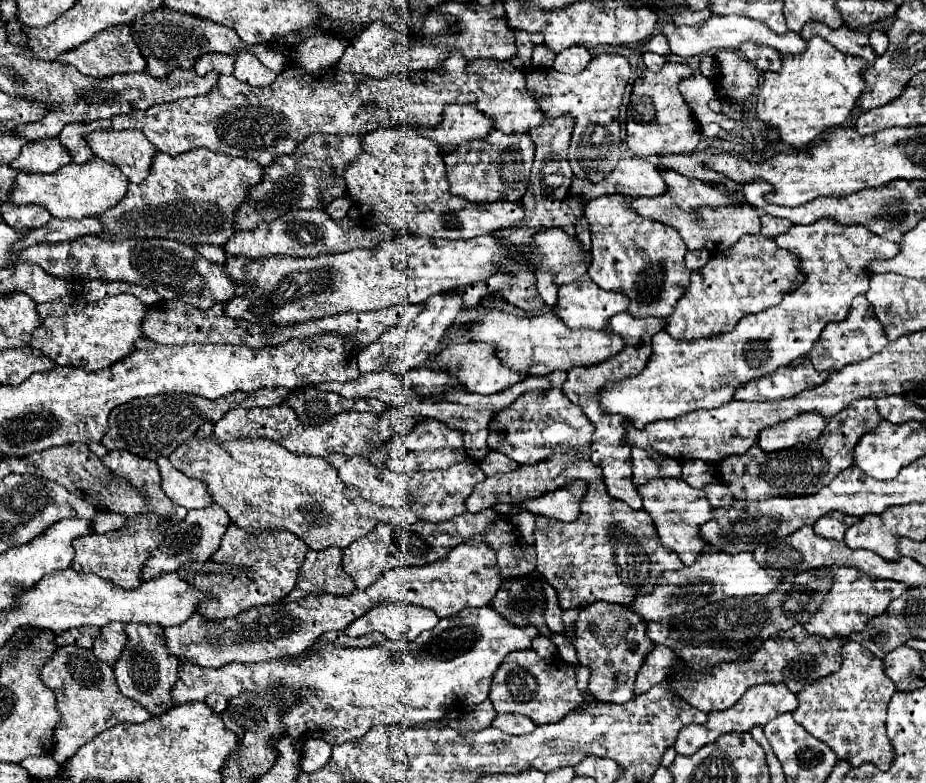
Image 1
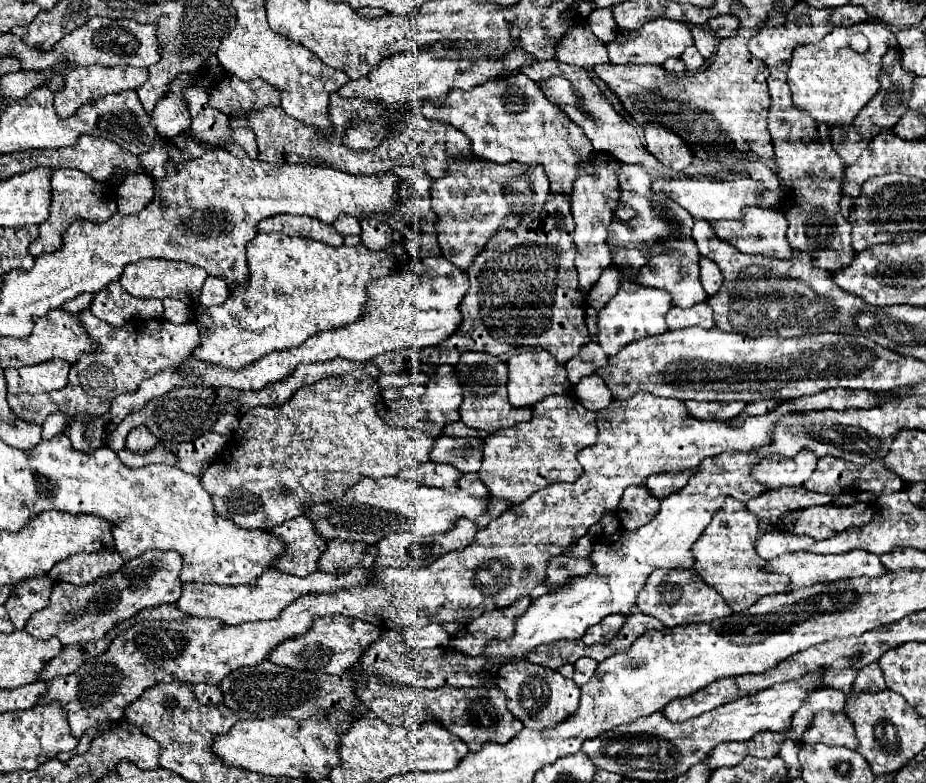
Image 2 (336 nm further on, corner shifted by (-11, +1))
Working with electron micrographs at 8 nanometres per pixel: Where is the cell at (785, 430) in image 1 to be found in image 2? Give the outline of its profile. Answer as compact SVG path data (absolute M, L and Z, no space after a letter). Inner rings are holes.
M803 448L795 458L763 458L751 468L751 476L769 490L801 486L817 466L817 456Z

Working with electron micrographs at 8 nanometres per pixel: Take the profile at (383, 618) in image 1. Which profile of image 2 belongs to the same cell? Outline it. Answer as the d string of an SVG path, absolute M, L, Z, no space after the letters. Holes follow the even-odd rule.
M323 616L319 620L313 620L311 632L307 636L299 636L297 640L285 640L275 648L275 652L269 656L271 662L279 666L291 666L291 668L311 668L321 670L327 674L339 674L351 666L357 664L359 656L367 646L371 646L379 638L381 630L365 620L359 618L347 618L347 616Z

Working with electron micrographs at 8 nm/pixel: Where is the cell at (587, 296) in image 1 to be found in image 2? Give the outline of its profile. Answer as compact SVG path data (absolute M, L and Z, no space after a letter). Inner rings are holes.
M623 280L617 294L601 310L597 310L597 338L601 348L605 350L607 356L613 356L633 340L665 332L667 324L663 316L667 314L669 308L671 308L671 296L667 296L667 292L657 288L643 288L635 282Z

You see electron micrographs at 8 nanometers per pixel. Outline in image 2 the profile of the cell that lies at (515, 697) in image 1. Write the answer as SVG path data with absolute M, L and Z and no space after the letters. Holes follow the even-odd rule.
M517 660L515 664L503 664L503 668L499 668L499 672L497 672L497 686L507 696L509 712L517 720L521 720L523 726L527 726L531 730L551 728L559 720L565 720L567 716L571 716L575 712L575 708L579 706L581 690L573 680L563 678L557 670L543 668L543 666L531 664L527 660Z

